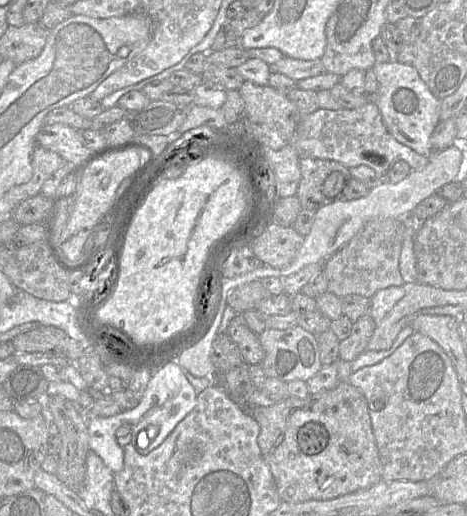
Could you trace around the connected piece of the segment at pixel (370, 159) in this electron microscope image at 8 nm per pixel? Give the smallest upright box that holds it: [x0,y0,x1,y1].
[289,102,429,182]

